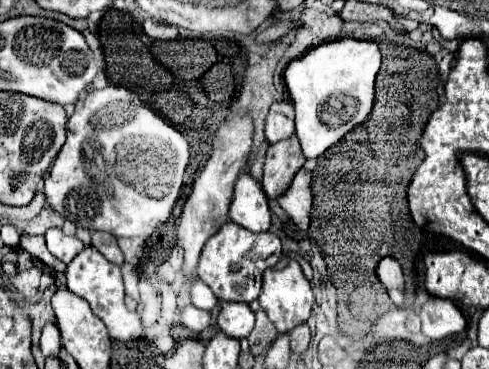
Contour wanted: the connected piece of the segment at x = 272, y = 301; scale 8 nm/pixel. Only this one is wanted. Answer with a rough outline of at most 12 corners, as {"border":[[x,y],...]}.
{"border":[[295,259],[263,273],[259,303],[279,333],[309,319],[315,299]]}

